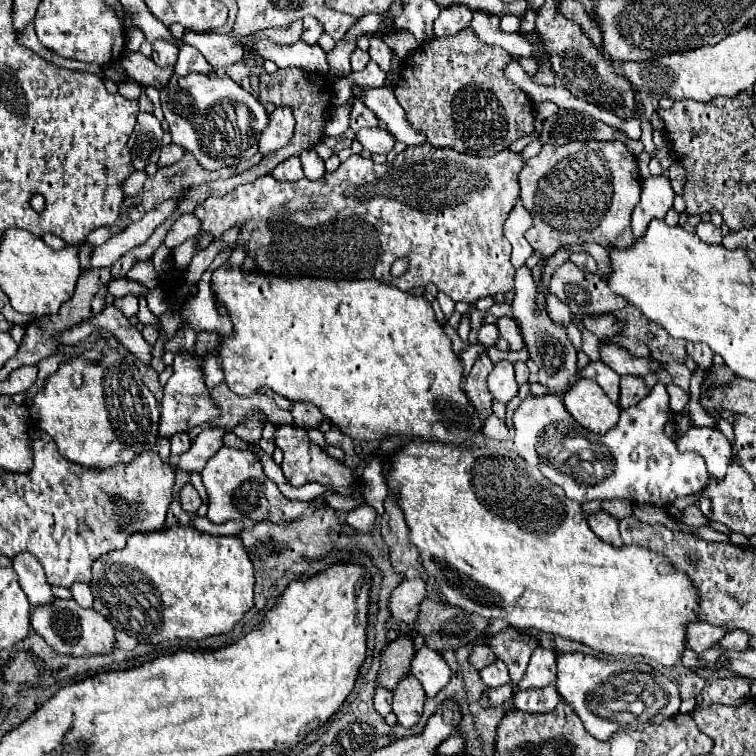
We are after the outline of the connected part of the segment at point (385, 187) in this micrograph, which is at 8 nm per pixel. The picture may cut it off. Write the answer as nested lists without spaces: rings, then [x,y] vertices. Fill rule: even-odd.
[[[420,143],[420,145],[412,145],[406,147],[402,153],[396,155],[396,159],[392,163],[382,163],[376,165],[372,159],[364,159],[362,155],[352,155],[348,161],[340,163],[340,167],[334,173],[326,173],[322,179],[318,181],[310,181],[310,179],[300,179],[296,183],[288,183],[288,181],[278,181],[272,175],[260,177],[252,183],[244,183],[238,185],[236,189],[232,189],[230,193],[222,195],[222,197],[208,197],[202,205],[196,207],[196,215],[202,219],[202,233],[212,233],[214,239],[218,239],[226,229],[230,229],[236,223],[244,223],[242,229],[242,237],[236,245],[246,245],[246,249],[250,253],[256,255],[256,265],[258,269],[262,269],[268,275],[282,275],[282,277],[326,277],[326,279],[378,279],[378,281],[386,281],[396,285],[402,291],[410,291],[414,287],[426,287],[426,285],[436,285],[438,291],[446,293],[452,301],[466,301],[466,303],[476,303],[480,297],[486,295],[498,295],[498,293],[508,293],[510,289],[514,289],[514,267],[510,263],[510,245],[508,239],[504,237],[502,225],[508,219],[508,213],[512,211],[512,207],[516,205],[516,201],[520,199],[520,185],[518,185],[518,173],[524,167],[524,157],[522,153],[514,153],[510,149],[504,149],[500,153],[496,153],[494,157],[476,157],[476,155],[468,155],[468,153],[460,153],[456,149],[448,149],[448,147],[432,147],[430,143]],[[408,257],[408,271],[402,275],[402,279],[394,279],[390,273],[390,267],[396,259]]]

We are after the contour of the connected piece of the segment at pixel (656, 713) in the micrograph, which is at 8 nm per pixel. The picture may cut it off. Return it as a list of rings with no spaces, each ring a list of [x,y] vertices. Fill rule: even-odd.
[[[574,651],[558,655],[556,669],[556,689],[560,697],[572,705],[586,731],[600,741],[606,741],[620,729],[644,729],[646,725],[662,723],[664,719],[670,719],[678,713],[678,687],[644,661],[606,661]]]

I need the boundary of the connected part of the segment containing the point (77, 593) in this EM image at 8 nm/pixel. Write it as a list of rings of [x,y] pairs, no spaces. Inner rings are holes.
[[[74,583],[74,585],[70,587],[70,591],[72,591],[74,599],[76,599],[82,607],[92,607],[94,597],[92,597],[92,591],[90,591],[90,587],[88,587],[86,583]]]

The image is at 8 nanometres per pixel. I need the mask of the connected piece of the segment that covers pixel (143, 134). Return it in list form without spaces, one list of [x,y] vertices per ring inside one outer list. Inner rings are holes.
[[[138,113],[138,121],[128,139],[128,149],[132,153],[132,167],[144,171],[146,165],[156,163],[162,149],[162,127],[152,113]]]

